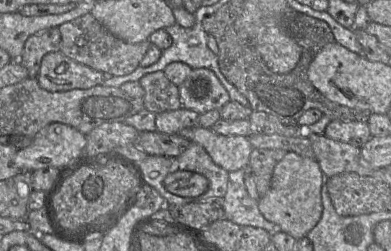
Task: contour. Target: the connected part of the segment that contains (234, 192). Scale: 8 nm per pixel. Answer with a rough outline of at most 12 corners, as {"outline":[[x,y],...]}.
{"outline":[[245,169],[228,173],[224,218],[272,234],[245,188]]}

